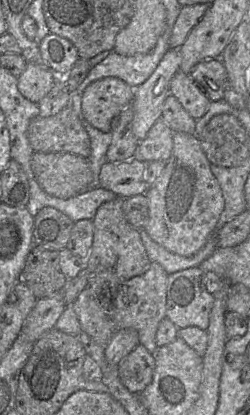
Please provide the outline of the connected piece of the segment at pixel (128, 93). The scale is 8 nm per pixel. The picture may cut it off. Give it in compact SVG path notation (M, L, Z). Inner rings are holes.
M116 77L92 82L82 93L83 120L101 132L111 132L122 111L131 106L134 90Z

